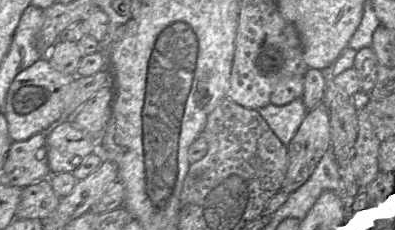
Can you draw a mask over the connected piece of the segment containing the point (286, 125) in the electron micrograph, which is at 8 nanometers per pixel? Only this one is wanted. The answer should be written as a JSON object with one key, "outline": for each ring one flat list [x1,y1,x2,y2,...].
{"outline":[[302,97,286,107,276,107,269,104,257,111,289,152,308,120]]}

